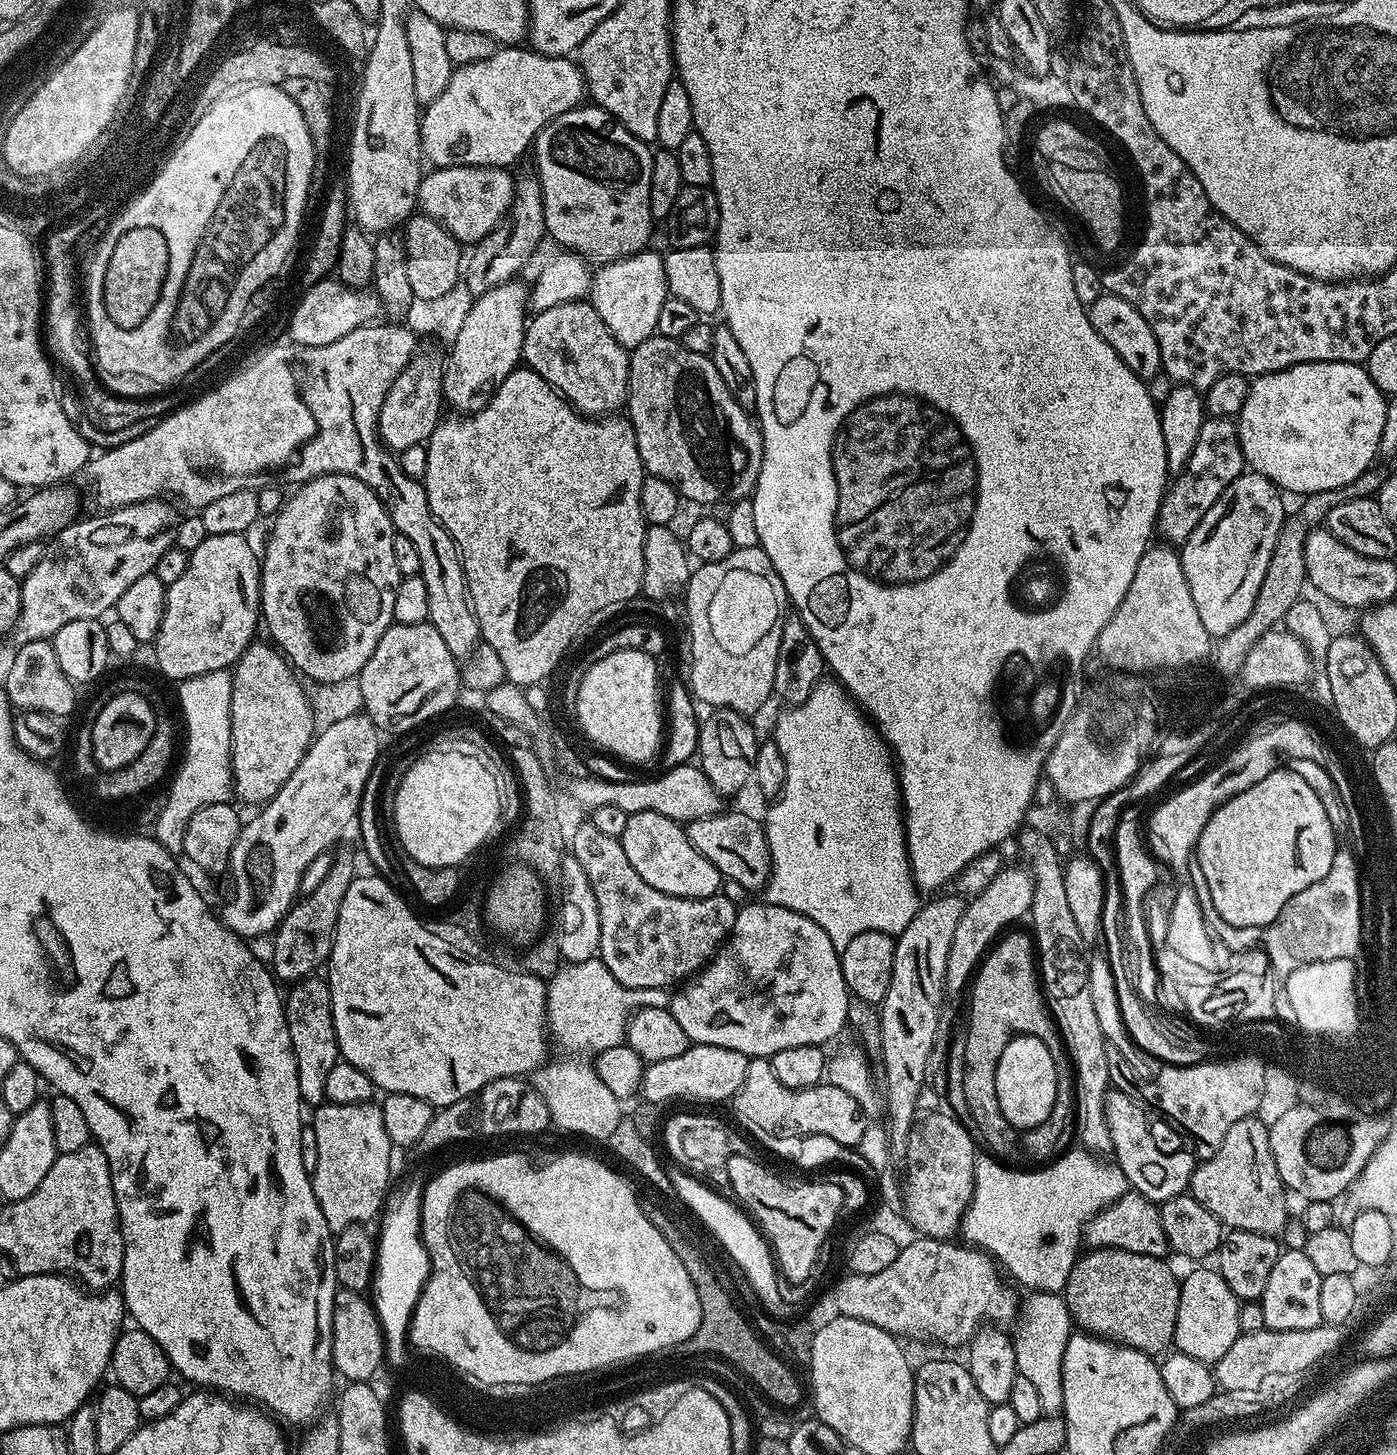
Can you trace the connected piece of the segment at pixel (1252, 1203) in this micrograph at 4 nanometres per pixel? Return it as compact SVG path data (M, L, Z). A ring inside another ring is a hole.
M1259 1115L1247 1116L1242 1118L1242 1122L1234 1122L1234 1126L1230 1126L1230 1130L1226 1130L1226 1138L1222 1138L1222 1142L1218 1146L1218 1150L1214 1155L1201 1159L1196 1165L1194 1174L1192 1175L1192 1183L1190 1185L1190 1195L1198 1202L1202 1202L1202 1206L1206 1206L1206 1210L1210 1210L1210 1214L1214 1214L1214 1218L1218 1218L1220 1223L1228 1230L1250 1230L1254 1234L1264 1234L1266 1236L1276 1236L1283 1233L1285 1225L1289 1223L1288 1218L1288 1200L1284 1183L1280 1181L1278 1174L1278 1166L1274 1162L1274 1154L1270 1150L1270 1138L1268 1137L1269 1125L1260 1121Z

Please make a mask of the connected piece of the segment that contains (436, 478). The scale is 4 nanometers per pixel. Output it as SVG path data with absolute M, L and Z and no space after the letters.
M518 366L514 371L504 379L498 386L498 390L490 398L490 402L482 410L471 414L452 414L441 419L440 425L434 430L434 434L427 442L428 461L426 462L426 470L422 477L422 483L426 490L426 498L430 502L430 510L438 518L438 522L449 532L454 538L454 542L460 551L460 561L464 567L464 577L468 583L468 599L472 602L472 609L478 618L478 626L480 627L480 634L483 643L492 647L494 654L498 654L498 658L502 658L502 666L504 667L504 675L511 683L527 686L529 684L539 684L547 681L547 676L555 670L560 664L560 659L564 656L564 651L572 644L572 639L579 634L584 628L584 623L587 622L591 616L596 616L599 612L604 612L607 608L612 608L615 604L624 604L627 600L632 600L635 596L641 595L641 588L643 586L643 540L646 529L646 521L642 514L642 502L640 501L640 491L642 490L642 482L645 478L644 463L638 454L638 446L636 445L636 435L632 429L632 424L623 415L609 414L603 418L589 418L576 411L563 396L560 395L556 389L551 388L550 385L533 368L527 366Z

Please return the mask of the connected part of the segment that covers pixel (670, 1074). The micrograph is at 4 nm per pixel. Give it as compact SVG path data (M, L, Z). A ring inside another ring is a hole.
M692 1044L686 1054L678 1058L666 1058L666 1062L654 1062L644 1069L639 1095L652 1104L664 1104L667 1100L724 1100L731 1101L746 1079L749 1057L738 1050L709 1044Z

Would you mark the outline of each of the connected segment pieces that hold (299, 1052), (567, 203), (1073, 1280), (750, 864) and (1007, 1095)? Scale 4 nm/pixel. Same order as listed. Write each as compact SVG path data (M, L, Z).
M309 978L295 981L289 988L292 989L286 992L284 1013L298 1066L300 1099L305 1105L319 1106L325 1103L326 1078L330 1075L331 1068L336 1065L336 1061L341 1059L340 1047L334 1030L334 1014L328 981L324 978Z
M581 106L572 108L566 114L555 116L543 130L536 135L534 141L534 153L536 152L536 169L534 175L540 182L540 193L544 199L544 226L549 237L552 236L561 245L561 249L575 252L577 256L583 256L592 262L607 262L610 260L622 260L627 256L633 256L636 252L643 252L649 247L648 239L652 236L654 221L650 214L650 170L652 169L653 149L645 141L634 138L612 117L609 112L595 106Z
M1094 1248L1085 1251L1070 1270L1070 1278L1062 1293L1073 1325L1087 1332L1089 1336L1099 1336L1102 1340L1111 1340L1113 1344L1125 1344L1127 1348L1149 1354L1160 1351L1163 1353L1176 1339L1180 1301L1180 1280L1172 1273L1168 1262L1158 1256L1134 1254L1130 1250L1117 1248Z
M721 810L716 816L707 816L701 820L689 820L686 831L694 850L702 858L710 858L725 881L733 880L744 888L763 889L768 882L770 861L768 858L768 839L763 823L744 812Z
M1013 1035L1012 1041L1002 1050L1002 1058L998 1058L998 1106L1002 1106L1002 1114L1006 1114L1006 1122L1010 1122L1018 1130L1037 1128L1046 1118L1050 1118L1050 1110L1054 1110L1056 1101L1056 1059L1052 1052L1033 1036Z

